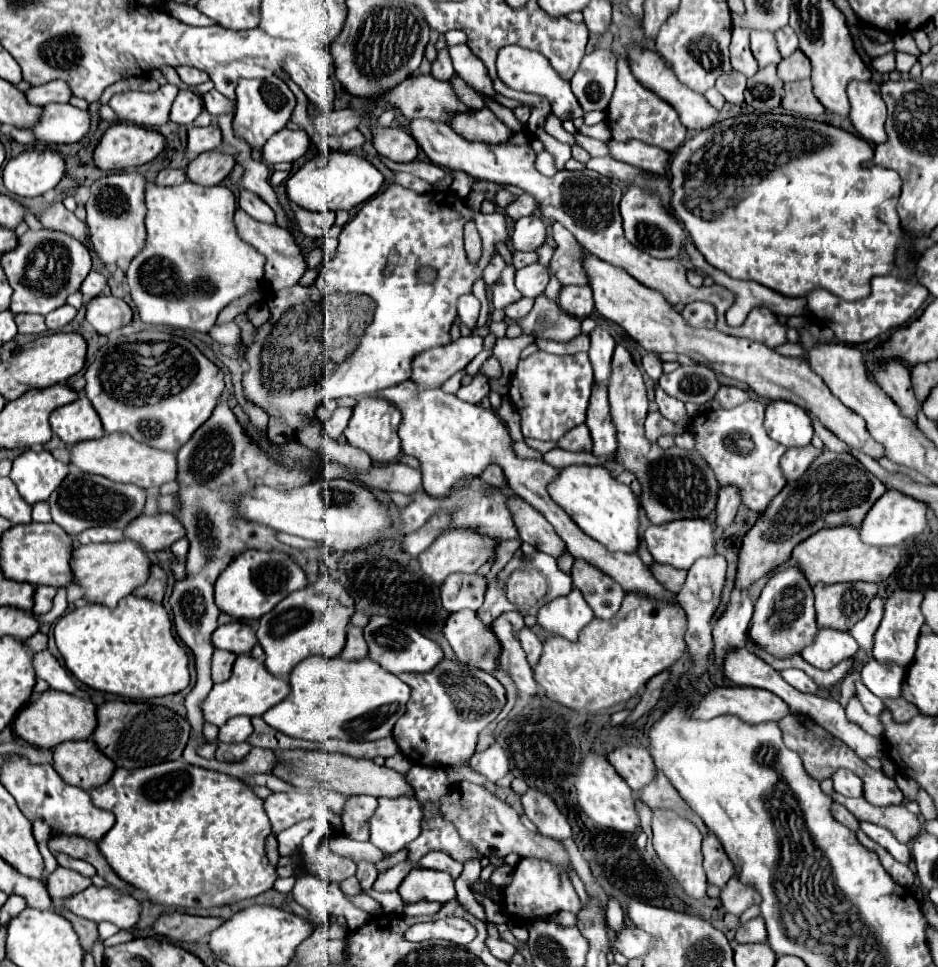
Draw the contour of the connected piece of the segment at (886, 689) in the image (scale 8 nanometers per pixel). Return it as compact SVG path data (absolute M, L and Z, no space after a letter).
M875 658L869 660L861 670L861 682L881 700L899 698L905 680L905 668L893 664L881 664Z

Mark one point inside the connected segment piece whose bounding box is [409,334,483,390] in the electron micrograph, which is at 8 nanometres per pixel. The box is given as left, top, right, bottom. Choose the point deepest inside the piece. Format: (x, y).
(429, 370)

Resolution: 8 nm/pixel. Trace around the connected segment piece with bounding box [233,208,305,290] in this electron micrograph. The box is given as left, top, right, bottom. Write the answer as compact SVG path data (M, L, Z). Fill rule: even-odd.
M237 208L235 212L235 228L237 228L237 234L249 242L251 246L255 246L265 258L267 258L267 264L265 264L265 282L273 288L273 290L281 290L281 288L287 288L287 286L293 286L299 282L299 278L303 276L305 272L305 258L301 256L301 250L299 246L293 242L291 234L277 226L277 224L265 224L265 222L257 222L255 218L251 218L249 214L245 214L241 208Z

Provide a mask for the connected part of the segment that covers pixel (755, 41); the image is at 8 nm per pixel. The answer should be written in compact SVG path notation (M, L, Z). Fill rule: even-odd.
M751 32L751 52L755 60L759 62L759 68L765 68L769 64L779 64L781 54L775 48L775 38L771 32Z

